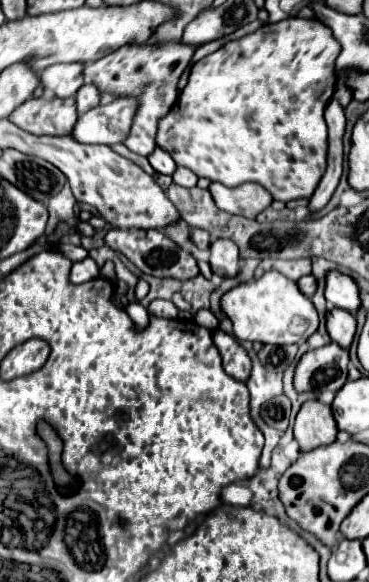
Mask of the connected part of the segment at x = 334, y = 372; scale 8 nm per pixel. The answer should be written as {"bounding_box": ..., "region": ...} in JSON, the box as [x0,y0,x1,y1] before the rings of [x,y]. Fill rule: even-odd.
{"bounding_box":[294,342,348,392],"region":[[[336,342],[316,350],[308,350],[296,364],[294,388],[296,392],[338,392],[348,380],[348,350]]]}

